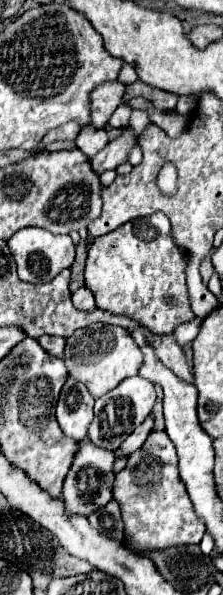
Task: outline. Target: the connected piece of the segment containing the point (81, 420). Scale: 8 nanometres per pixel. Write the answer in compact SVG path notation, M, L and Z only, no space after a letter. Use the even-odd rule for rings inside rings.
M68 378L58 398L56 420L62 432L68 438L76 440L76 444L80 444L88 436L92 406L94 406L94 398L86 390L86 386L74 378Z

